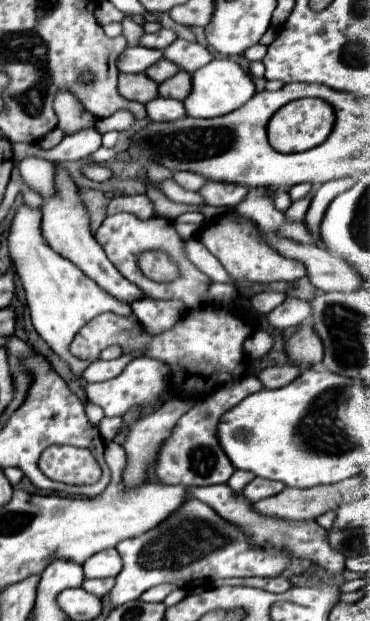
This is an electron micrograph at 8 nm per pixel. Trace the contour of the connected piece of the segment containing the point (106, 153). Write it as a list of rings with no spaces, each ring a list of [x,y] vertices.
[[[104,146],[100,147],[98,151],[91,155],[91,160],[96,163],[106,163],[109,160],[113,159],[117,154],[117,150],[115,148],[109,149]]]

